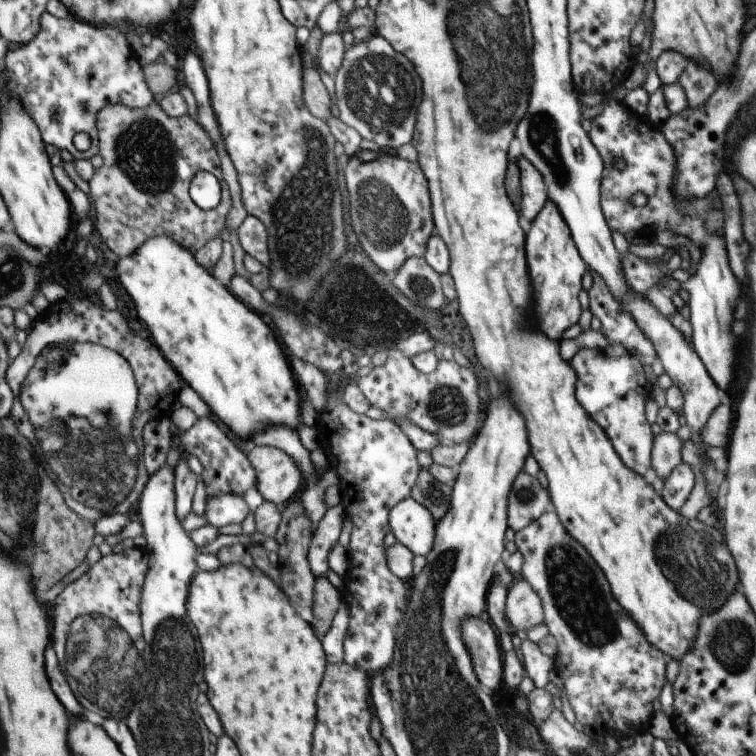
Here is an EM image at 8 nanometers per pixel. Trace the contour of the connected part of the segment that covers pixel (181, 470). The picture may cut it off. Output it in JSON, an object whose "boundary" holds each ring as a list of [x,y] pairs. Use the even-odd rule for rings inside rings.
{"boundary":[[[186,460],[178,461],[175,466],[175,507],[180,520],[184,520],[184,517],[191,511],[199,479],[200,476],[190,470]]]}

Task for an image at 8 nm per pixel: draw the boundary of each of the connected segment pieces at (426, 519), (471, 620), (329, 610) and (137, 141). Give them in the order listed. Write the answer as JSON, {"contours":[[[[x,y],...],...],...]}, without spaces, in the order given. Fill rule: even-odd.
{"contours":[[[[410,496],[401,500],[389,512],[389,528],[398,543],[403,544],[413,555],[427,556],[432,550],[437,522],[432,513],[422,503]]],[[[486,613],[480,617],[466,617],[461,628],[476,676],[480,684],[492,692],[503,680],[503,652],[499,636]]],[[[316,577],[311,625],[318,634],[326,634],[340,606],[340,593],[326,578]]],[[[158,101],[143,109],[133,109],[122,103],[106,105],[97,114],[97,133],[99,136],[99,154],[103,164],[95,170],[89,180],[89,198],[92,202],[93,218],[99,236],[107,242],[106,246],[119,257],[134,254],[147,239],[166,235],[180,246],[194,254],[208,241],[225,238],[226,216],[232,208],[232,198],[228,185],[222,175],[220,158],[207,132],[194,122],[188,114],[181,117],[169,117]],[[197,172],[214,174],[221,184],[221,201],[216,208],[202,210],[194,204],[188,187]]]]}

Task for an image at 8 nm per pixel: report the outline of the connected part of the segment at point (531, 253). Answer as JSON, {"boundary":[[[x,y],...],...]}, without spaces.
{"boundary":[[[550,199],[531,222],[531,231],[526,234],[526,260],[534,286],[534,298],[538,298],[538,326],[542,326],[548,338],[560,342],[564,330],[578,324],[582,312],[578,294],[588,266],[580,256],[564,217]]]}

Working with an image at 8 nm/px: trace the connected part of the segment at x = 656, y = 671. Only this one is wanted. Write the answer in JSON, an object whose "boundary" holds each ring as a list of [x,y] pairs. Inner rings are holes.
{"boundary":[[[544,512],[538,520],[516,532],[515,544],[523,556],[521,575],[541,598],[544,623],[557,640],[558,652],[553,666],[565,680],[568,702],[576,721],[593,728],[596,735],[635,737],[648,732],[654,713],[652,702],[659,698],[667,683],[665,670],[669,656],[648,642],[641,628],[612,596],[610,584],[598,564],[592,560],[582,544],[574,542],[574,538],[564,530],[560,518],[554,512]]]}

